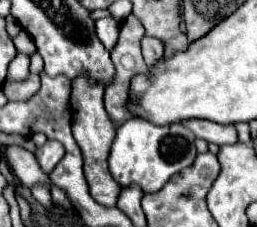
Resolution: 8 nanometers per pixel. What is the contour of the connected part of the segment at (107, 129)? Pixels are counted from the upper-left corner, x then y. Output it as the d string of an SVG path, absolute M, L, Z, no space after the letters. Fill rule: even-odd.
M81 74L81 78L77 76L73 80L73 92L71 92L71 112L73 112L73 138L77 142L77 146L81 148L83 160L85 160L85 180L89 184L89 192L91 198L101 204L101 206L115 206L121 186L111 178L109 170L107 170L107 156L111 150L111 144L115 140L115 132L117 126L111 122L105 106L103 106L103 92L105 86L103 84L95 84L87 78L87 74Z

